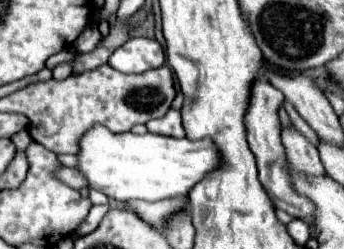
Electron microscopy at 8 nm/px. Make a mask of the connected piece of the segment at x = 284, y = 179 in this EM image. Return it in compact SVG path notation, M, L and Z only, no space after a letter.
M258 80L252 86L252 98L250 98L250 106L246 112L246 130L248 130L248 144L250 150L254 150L256 164L258 164L258 174L260 174L260 182L268 194L268 198L272 200L274 208L286 210L292 218L312 218L314 220L314 202L310 202L308 198L302 198L302 194L298 194L292 186L290 186L290 174L286 174L286 166L282 166L282 162L286 162L286 152L282 150L282 124L278 118L278 110L284 104L284 94L278 92L274 86L270 86L270 82L266 80Z

